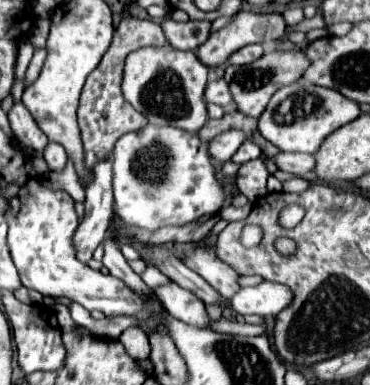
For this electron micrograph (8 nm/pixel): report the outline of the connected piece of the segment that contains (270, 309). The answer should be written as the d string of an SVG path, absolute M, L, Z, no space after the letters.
M263 282L253 288L241 288L233 298L231 306L237 314L259 314L275 318L289 302L293 300L293 292L287 286L275 282Z

